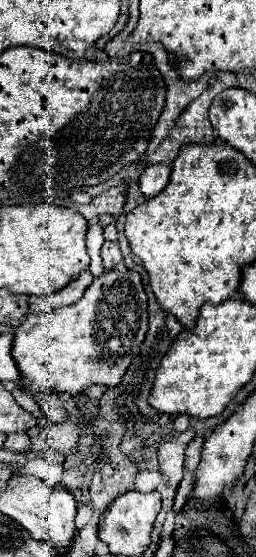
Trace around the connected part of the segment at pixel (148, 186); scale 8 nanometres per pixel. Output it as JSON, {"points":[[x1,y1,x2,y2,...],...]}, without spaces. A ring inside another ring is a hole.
{"points":[[154,163,154,165,148,165,144,167,138,183,140,183,140,191,150,199,154,195,158,195,166,183,170,179,170,167,164,165,164,163]]}

